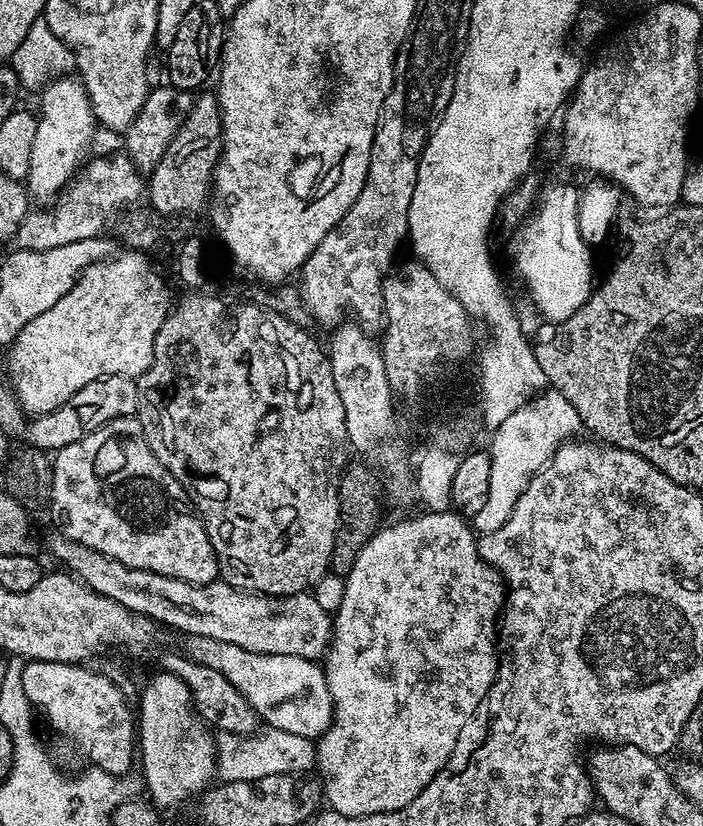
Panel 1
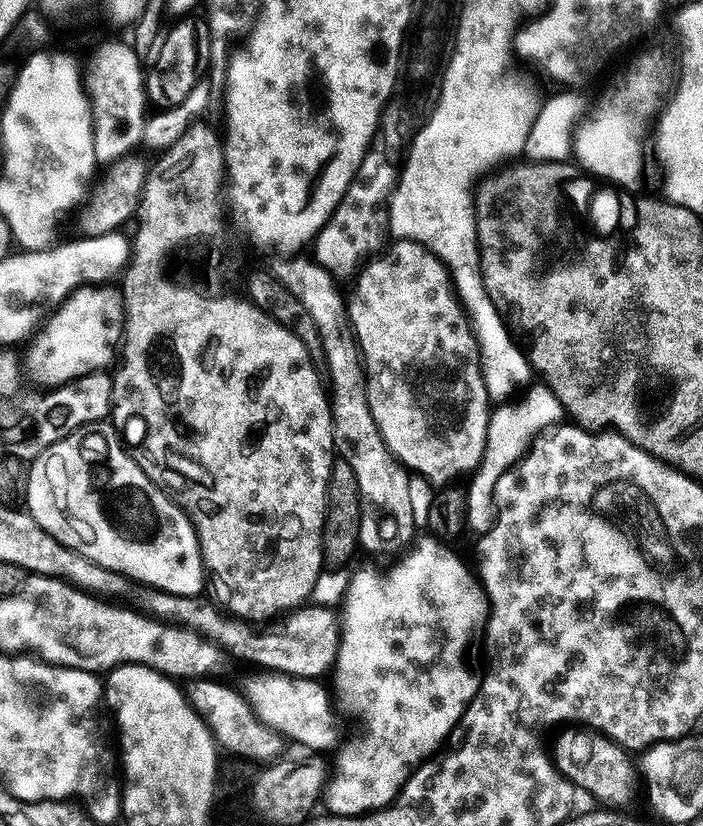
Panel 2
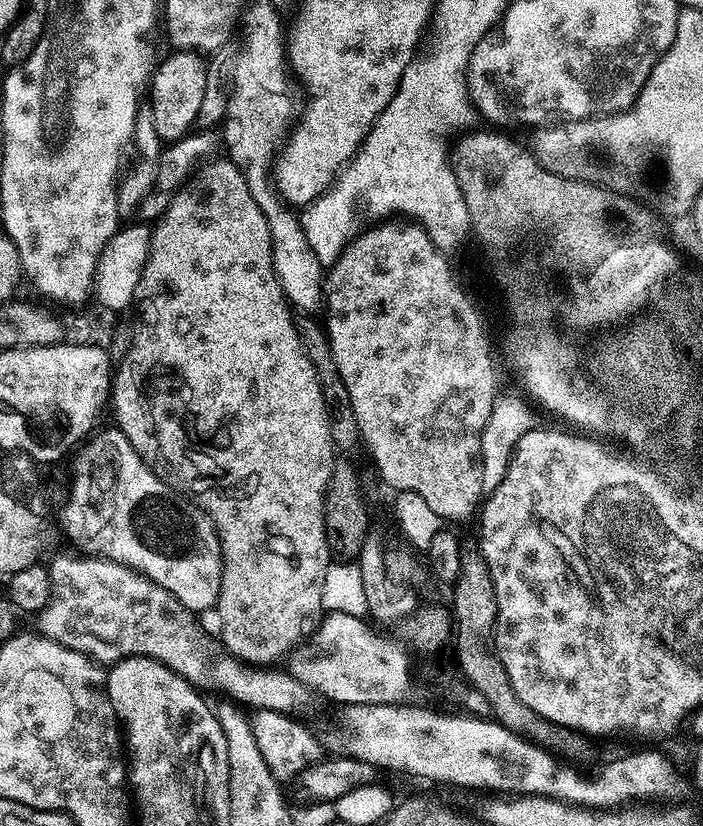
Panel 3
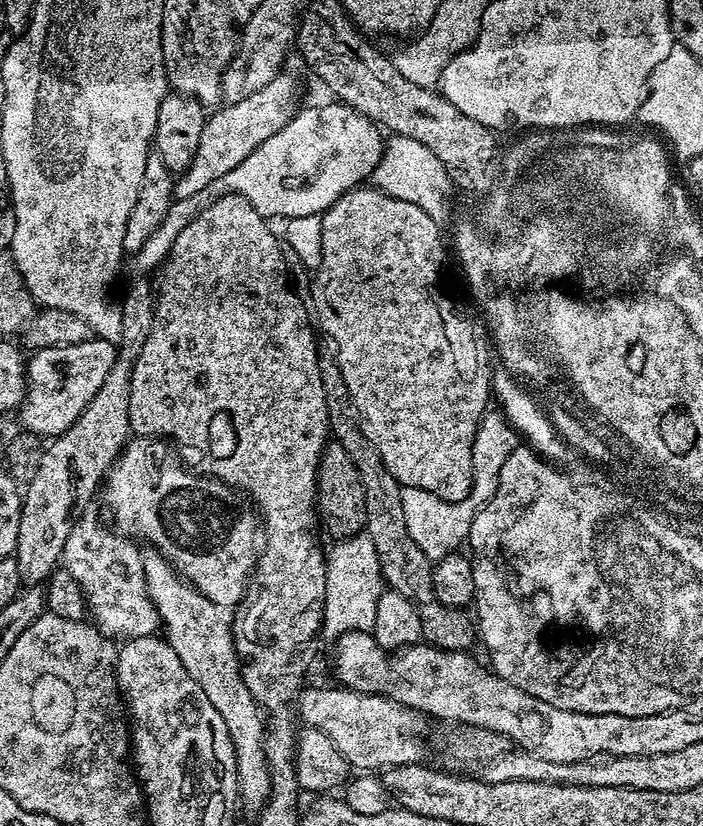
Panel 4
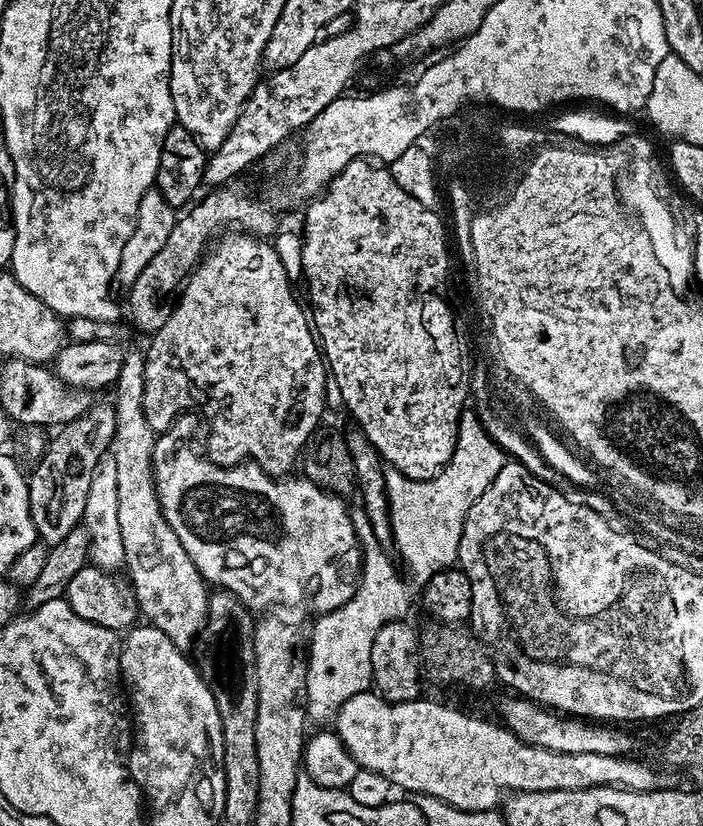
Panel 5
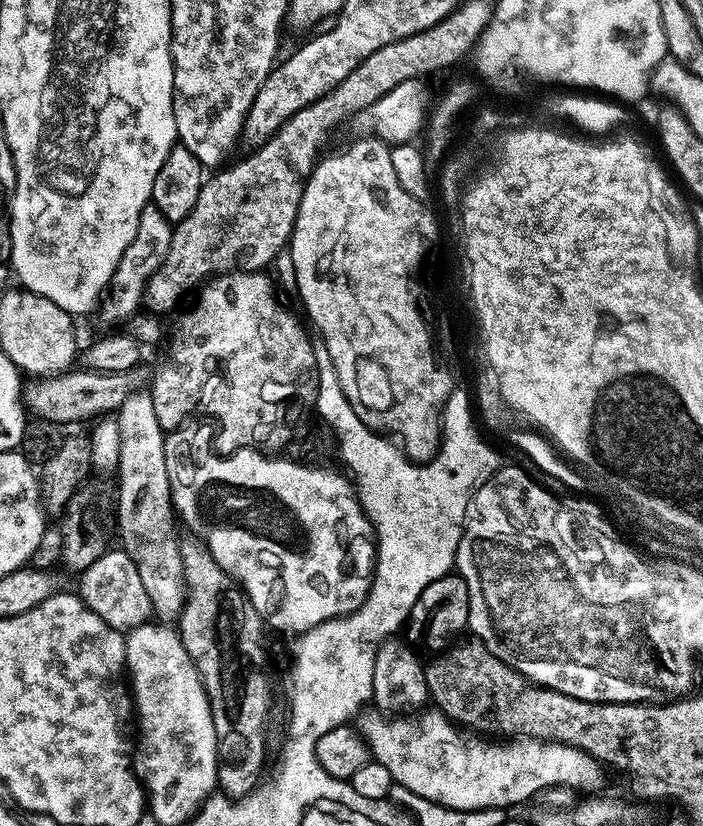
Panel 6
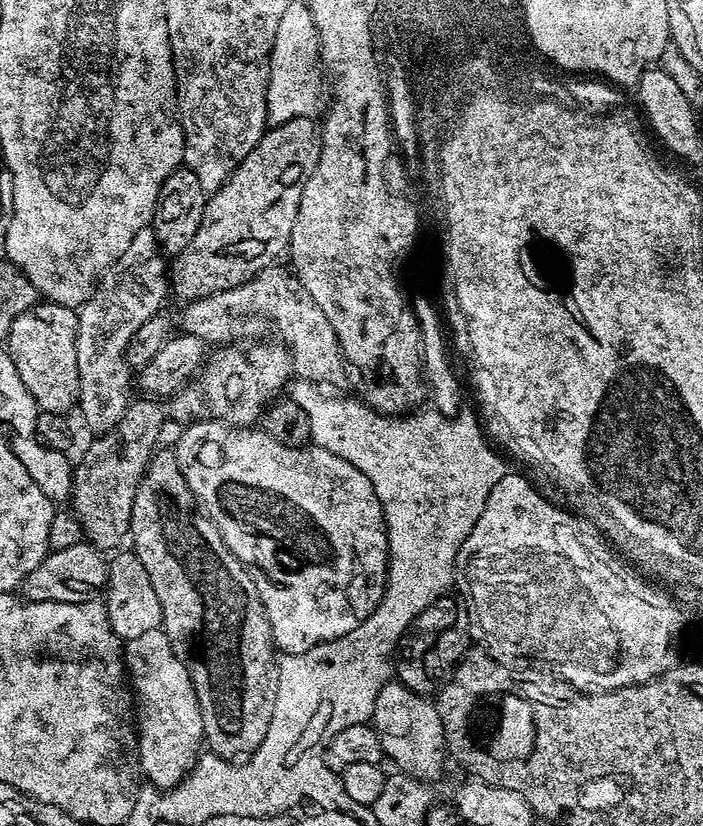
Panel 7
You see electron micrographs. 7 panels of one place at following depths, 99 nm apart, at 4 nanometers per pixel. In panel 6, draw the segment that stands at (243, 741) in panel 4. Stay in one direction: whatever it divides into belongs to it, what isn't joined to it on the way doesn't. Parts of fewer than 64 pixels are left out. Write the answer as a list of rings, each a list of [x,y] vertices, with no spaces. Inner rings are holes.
[[[151,391],[135,392],[122,402],[115,413],[118,432],[121,434],[120,493],[114,496],[114,528],[122,549],[134,560],[139,577],[146,586],[153,613],[161,621],[177,619],[184,604],[184,579],[170,480],[167,478],[165,451],[166,429],[154,414]],[[173,520],[173,521],[172,521]],[[176,523],[176,524],[175,524]],[[160,615],[160,616],[159,616]]]

